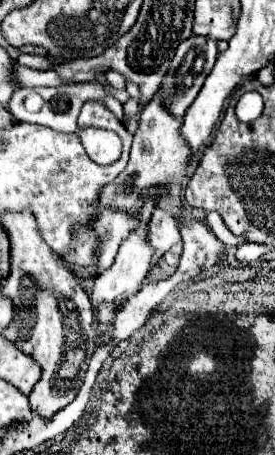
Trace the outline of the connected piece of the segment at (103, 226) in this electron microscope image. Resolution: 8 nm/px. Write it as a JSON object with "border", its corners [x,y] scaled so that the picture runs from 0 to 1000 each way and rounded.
{"border":[[[382,459],[360,481],[338,490],[345,512],[360,521],[367,534],[367,560],[353,574],[353,591],[396,591],[411,582],[411,569],[433,552],[440,530],[462,525],[462,516],[484,512],[484,503],[498,499],[498,477],[476,477],[462,468],[433,468],[433,464],[404,464]]]}

